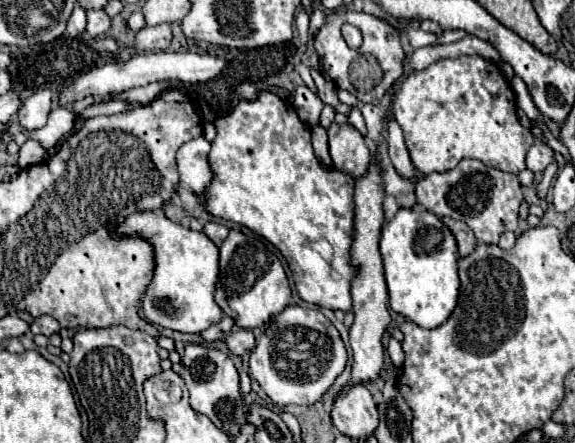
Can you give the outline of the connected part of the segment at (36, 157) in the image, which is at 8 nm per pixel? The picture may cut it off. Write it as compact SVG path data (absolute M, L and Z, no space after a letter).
M27 139L25 145L19 149L19 167L29 167L29 165L35 165L39 161L45 159L45 147L35 141L35 139Z

